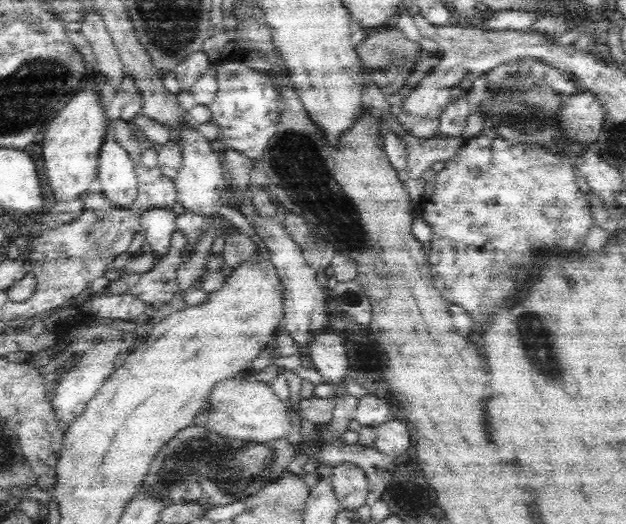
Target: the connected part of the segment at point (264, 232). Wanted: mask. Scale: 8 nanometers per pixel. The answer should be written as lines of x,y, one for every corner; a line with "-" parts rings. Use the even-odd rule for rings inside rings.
249,205
244,211
248,214
250,225
266,244
271,264
280,277
283,290
284,314
282,319
285,321
285,329
296,342
299,356
309,355
311,340
318,334
322,326
328,324
327,318
329,315
325,311
325,303
329,299
327,289
318,285
316,271
310,268
303,257
301,248
290,238
286,229
276,220
276,217
262,218

